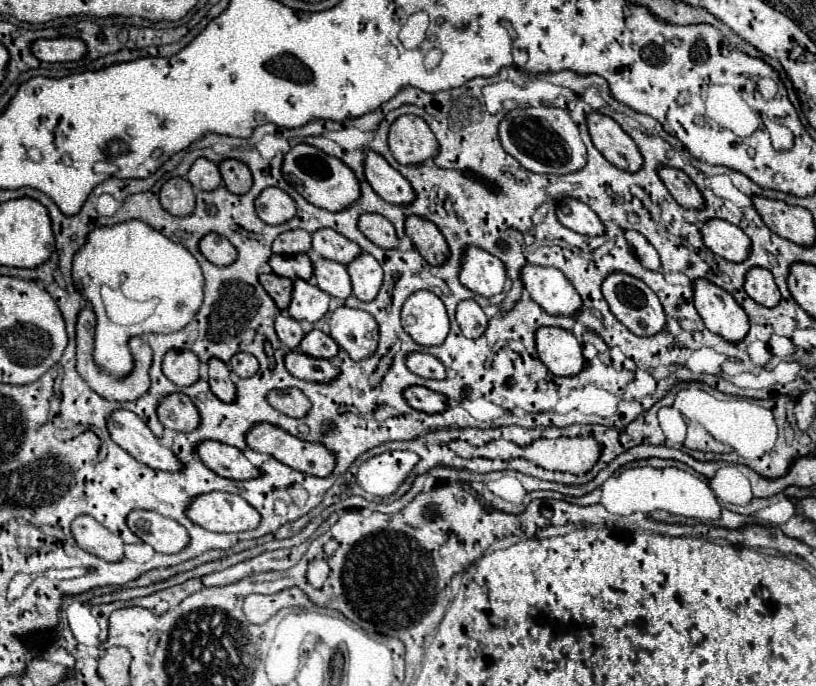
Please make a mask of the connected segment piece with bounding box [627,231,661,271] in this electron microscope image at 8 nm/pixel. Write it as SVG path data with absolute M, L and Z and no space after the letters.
M627 231L627 241L629 241L629 247L631 251L637 255L637 259L641 261L641 265L649 271L659 271L661 267L661 261L659 261L659 255L657 251L653 249L653 245L637 231Z

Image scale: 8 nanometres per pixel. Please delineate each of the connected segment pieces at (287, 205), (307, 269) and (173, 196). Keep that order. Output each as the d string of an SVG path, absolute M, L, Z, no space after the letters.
M267 187L255 201L257 215L267 223L267 225L281 225L287 223L289 219L295 217L295 201L277 187Z
M305 253L299 255L299 257L279 257L279 255L273 255L269 265L271 265L275 275L289 277L293 281L295 279L309 281L313 277L313 261Z
M173 177L169 179L163 189L161 189L161 205L167 209L171 215L191 215L195 209L195 195L193 195L193 185L185 177Z

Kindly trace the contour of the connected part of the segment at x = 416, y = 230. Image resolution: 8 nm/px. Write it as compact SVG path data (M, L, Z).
M411 215L405 221L405 233L429 265L443 265L447 261L449 245L431 221Z

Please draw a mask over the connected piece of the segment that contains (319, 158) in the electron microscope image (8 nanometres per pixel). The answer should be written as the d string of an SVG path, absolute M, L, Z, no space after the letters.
M297 145L289 153L285 153L283 161L283 175L287 183L293 185L309 203L327 209L327 211L343 211L353 205L361 197L361 187L355 173L337 157L331 157L311 145Z

